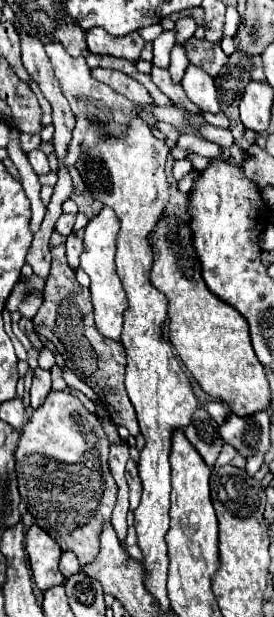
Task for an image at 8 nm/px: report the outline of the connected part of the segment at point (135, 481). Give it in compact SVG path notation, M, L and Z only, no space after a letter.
M133 459L127 461L127 471L125 471L127 483L129 483L129 501L131 501L131 509L135 509L141 501L141 479L137 473L137 463Z

